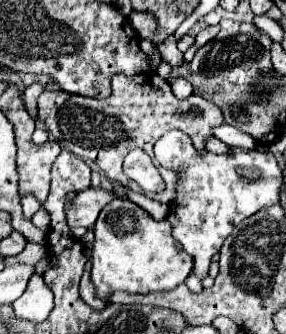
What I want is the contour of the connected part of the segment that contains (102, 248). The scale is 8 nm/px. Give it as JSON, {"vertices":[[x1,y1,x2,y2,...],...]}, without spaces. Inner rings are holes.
{"vertices":[[118,198,102,208,94,224,92,258,92,282,104,302,114,290,126,290,130,294,172,290,188,278,194,266,192,256,172,236,172,226,166,218,154,220,134,202]]}

